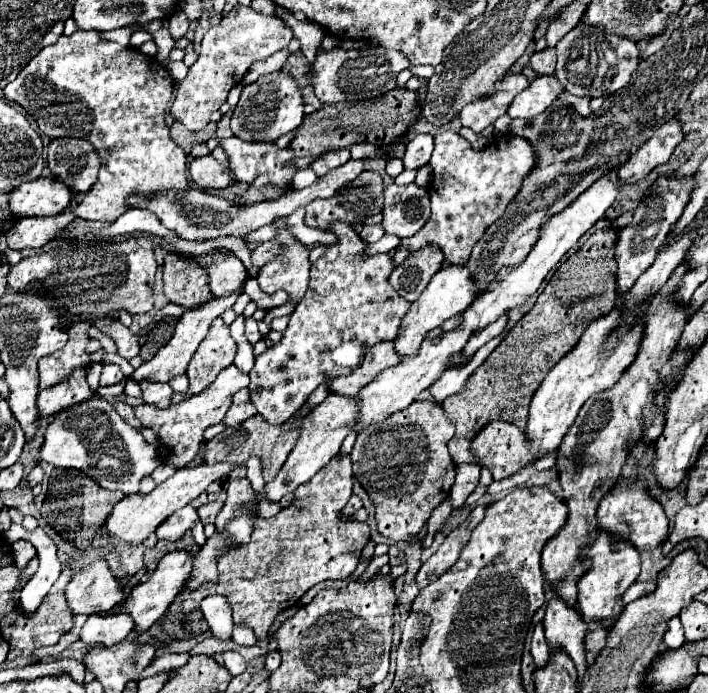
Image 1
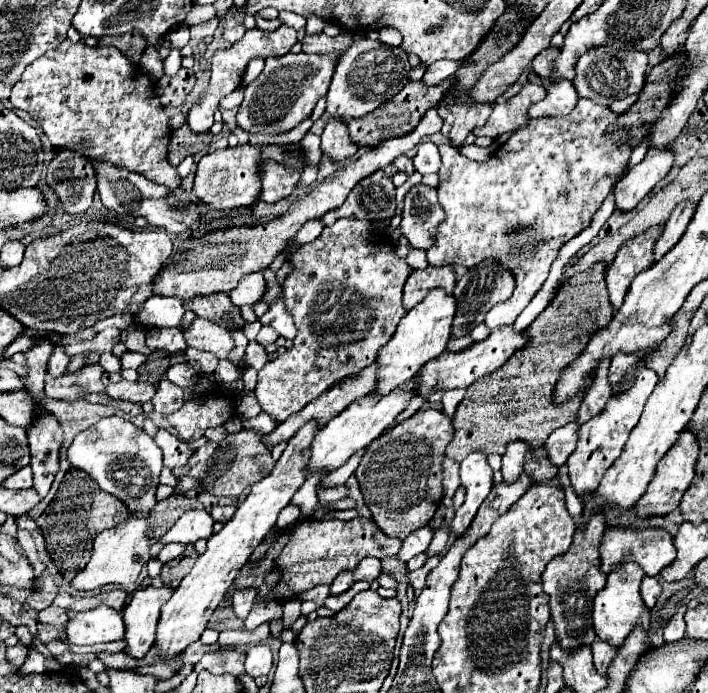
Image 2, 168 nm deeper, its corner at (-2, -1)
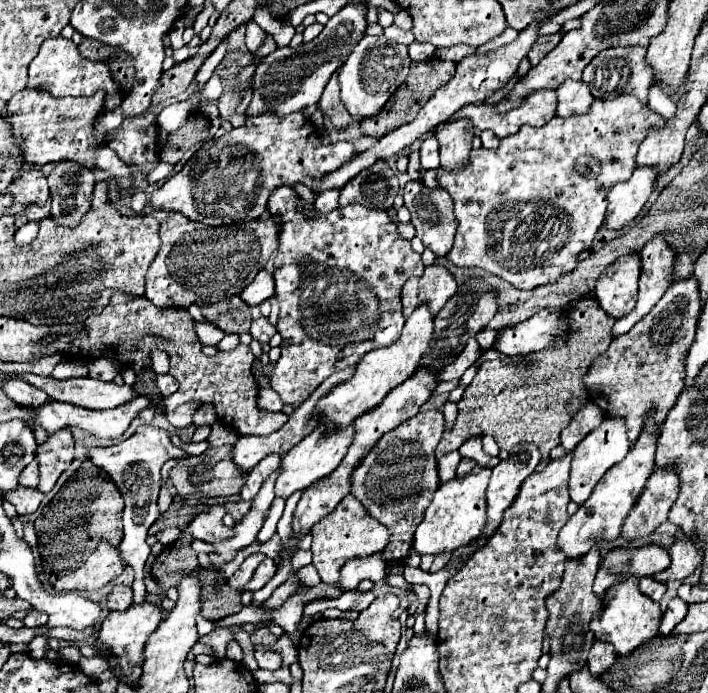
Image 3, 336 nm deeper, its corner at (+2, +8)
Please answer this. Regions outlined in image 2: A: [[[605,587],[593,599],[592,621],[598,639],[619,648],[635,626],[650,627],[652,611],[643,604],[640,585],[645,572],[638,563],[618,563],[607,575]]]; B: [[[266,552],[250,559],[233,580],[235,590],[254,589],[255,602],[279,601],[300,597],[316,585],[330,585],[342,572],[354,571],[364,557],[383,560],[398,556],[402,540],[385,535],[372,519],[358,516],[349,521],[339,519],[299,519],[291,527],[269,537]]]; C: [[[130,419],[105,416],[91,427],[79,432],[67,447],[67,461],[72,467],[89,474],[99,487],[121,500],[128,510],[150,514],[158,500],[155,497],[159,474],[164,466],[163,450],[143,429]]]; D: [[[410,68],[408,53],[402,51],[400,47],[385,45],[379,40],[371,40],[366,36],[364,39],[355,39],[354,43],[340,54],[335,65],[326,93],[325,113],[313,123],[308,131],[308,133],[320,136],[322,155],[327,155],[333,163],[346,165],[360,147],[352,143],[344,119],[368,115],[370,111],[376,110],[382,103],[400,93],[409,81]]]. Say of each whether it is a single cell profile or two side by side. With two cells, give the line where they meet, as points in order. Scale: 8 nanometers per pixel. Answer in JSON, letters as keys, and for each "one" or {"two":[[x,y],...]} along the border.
{"A":"one","B":"one","C":"one","D":{"two":[[343,120],[331,118],[324,125],[320,136]]}}

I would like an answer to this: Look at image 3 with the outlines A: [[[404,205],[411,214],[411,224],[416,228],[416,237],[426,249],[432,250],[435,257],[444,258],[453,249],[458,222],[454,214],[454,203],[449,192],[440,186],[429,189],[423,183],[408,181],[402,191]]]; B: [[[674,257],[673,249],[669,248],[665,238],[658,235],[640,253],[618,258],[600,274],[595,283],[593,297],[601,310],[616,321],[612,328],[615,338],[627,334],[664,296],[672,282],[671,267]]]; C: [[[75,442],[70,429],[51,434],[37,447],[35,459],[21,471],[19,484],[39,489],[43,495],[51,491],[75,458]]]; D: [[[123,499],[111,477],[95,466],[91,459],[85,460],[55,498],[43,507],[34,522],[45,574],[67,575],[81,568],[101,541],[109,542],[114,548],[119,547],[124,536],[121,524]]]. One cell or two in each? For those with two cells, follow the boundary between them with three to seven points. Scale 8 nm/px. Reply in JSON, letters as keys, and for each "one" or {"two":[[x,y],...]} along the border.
{"A":"one","B":{"two":[[640,253],[640,274],[637,280],[635,304],[628,313],[615,320]]},"C":{"two":[[35,459],[37,460],[39,471],[38,488]]},"D":"one"}

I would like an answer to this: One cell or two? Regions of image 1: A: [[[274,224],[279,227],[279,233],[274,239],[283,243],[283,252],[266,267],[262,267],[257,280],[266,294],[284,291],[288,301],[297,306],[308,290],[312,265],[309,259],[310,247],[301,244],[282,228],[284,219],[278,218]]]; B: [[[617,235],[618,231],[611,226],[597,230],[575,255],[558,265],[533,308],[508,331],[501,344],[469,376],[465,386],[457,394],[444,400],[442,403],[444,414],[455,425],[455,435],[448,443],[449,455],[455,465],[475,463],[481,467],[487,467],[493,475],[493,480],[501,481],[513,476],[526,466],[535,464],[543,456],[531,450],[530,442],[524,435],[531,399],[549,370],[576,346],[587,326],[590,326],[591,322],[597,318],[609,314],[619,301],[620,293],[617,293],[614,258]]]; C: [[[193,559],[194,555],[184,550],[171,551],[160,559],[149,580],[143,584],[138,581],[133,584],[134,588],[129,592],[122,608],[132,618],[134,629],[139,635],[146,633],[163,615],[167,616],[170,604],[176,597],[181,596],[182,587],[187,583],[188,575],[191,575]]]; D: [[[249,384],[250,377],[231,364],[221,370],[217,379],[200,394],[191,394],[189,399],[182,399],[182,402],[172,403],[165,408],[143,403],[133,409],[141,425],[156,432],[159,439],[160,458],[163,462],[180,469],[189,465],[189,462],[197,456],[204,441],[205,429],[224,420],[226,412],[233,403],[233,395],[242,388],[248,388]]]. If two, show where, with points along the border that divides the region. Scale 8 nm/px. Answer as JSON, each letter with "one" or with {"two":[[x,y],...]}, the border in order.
{"A":"one","B":{"two":[[523,431],[500,418],[491,421],[469,443],[469,447],[478,457],[478,463]]},"C":"one","D":"one"}

